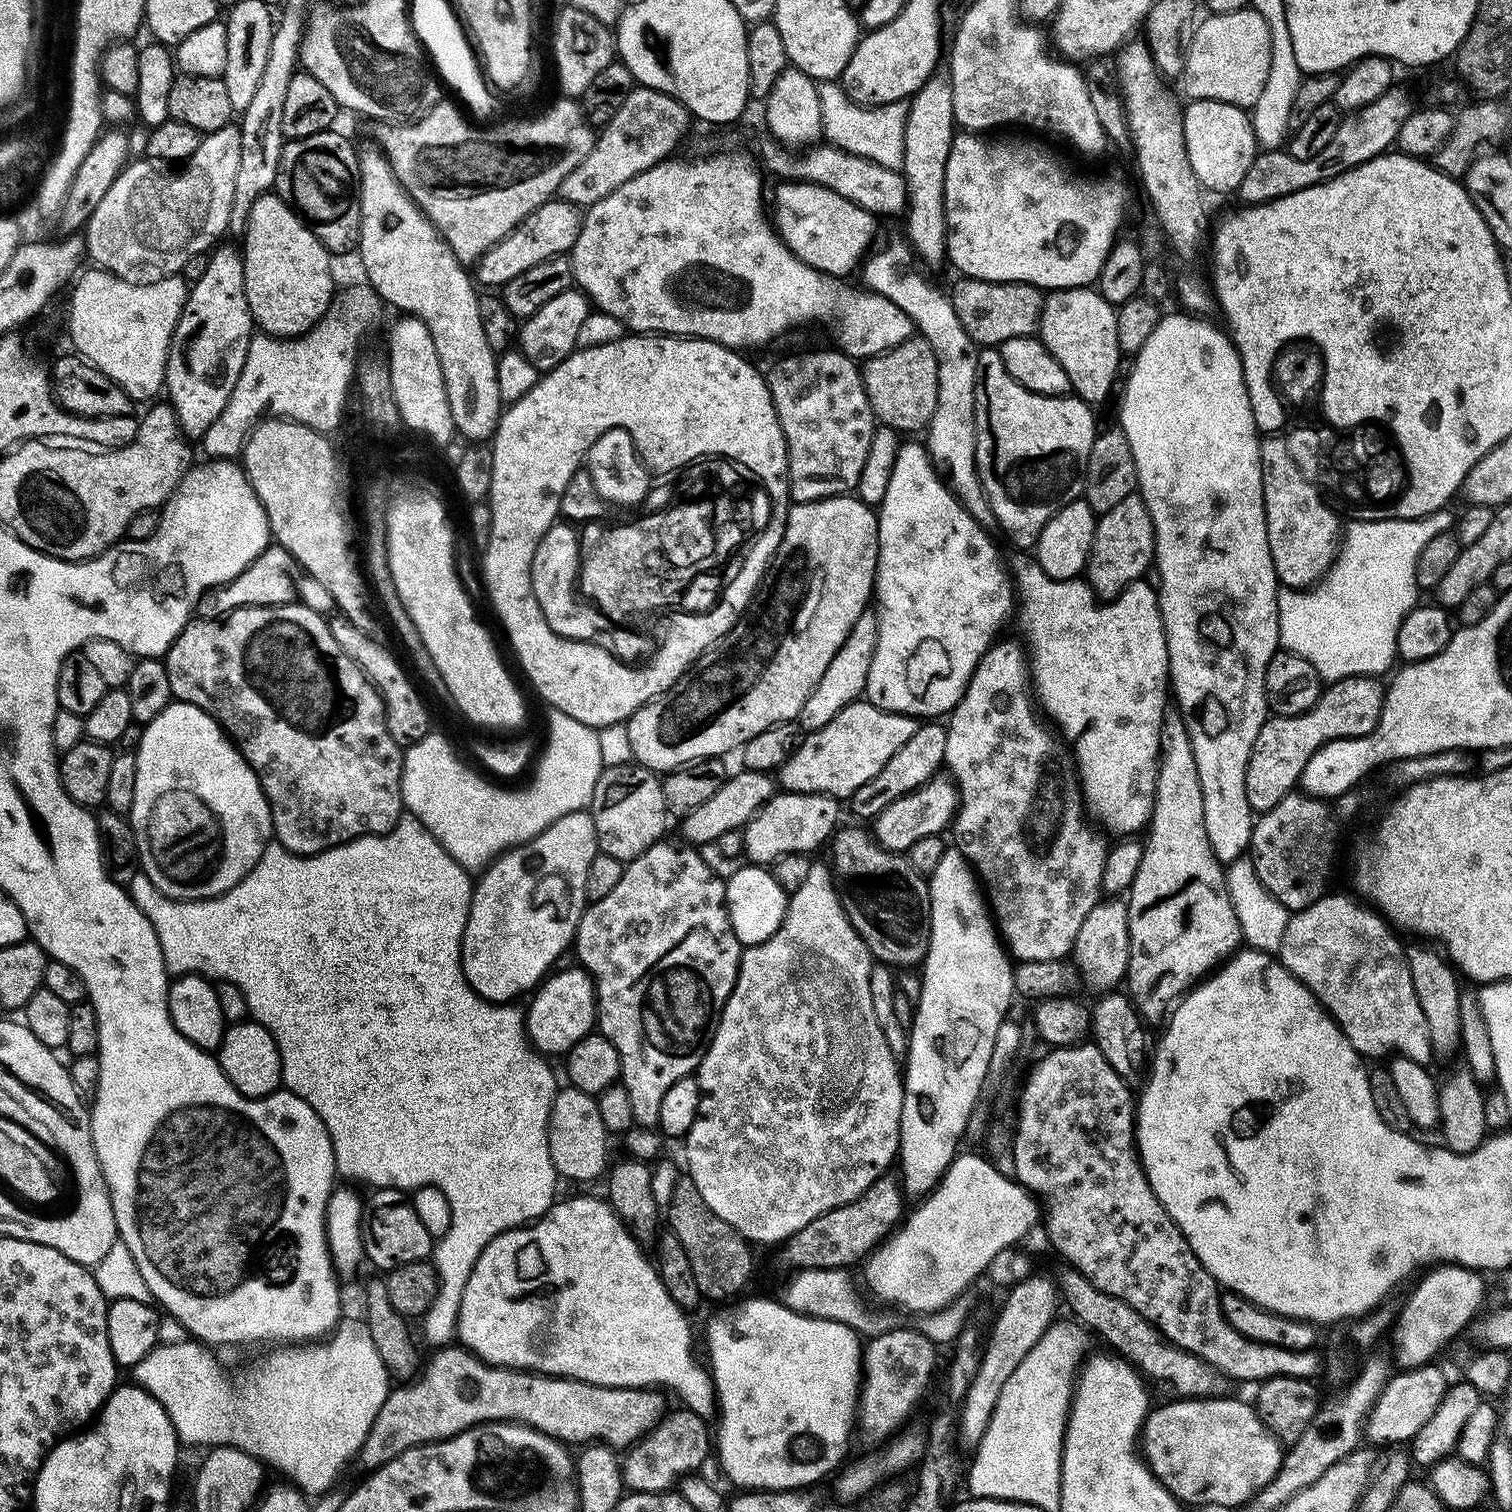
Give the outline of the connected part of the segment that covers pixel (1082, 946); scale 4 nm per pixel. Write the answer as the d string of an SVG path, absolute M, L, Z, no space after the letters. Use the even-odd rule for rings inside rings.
M1120 898L1101 899L1086 914L1082 927L1078 929L1078 938L1074 938L1074 946L1070 953L1071 963L1074 965L1079 979L1084 980L1096 991L1103 994L1121 987L1122 981L1128 974L1128 951L1130 950L1130 930L1128 929L1128 905Z

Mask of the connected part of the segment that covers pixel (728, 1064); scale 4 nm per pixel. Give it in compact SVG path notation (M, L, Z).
M813 862L806 882L798 886L796 892L788 897L788 909L782 926L761 944L745 947L740 954L738 978L732 987L730 998L720 1015L718 1030L702 1058L700 1067L694 1075L700 1087L698 1114L694 1126L690 1126L684 1144L684 1156L688 1159L687 1175L698 1186L698 1194L706 1201L706 1206L718 1214L734 1230L744 1235L745 1240L760 1244L779 1245L789 1240L802 1226L814 1222L822 1214L838 1206L846 1206L866 1191L870 1185L885 1175L893 1167L900 1150L900 1123L902 1122L902 1102L904 1101L904 1082L902 1068L898 1058L886 1046L878 1018L874 1018L874 1005L870 1002L870 970L874 957L868 951L866 942L854 930L844 912L842 902L836 894L836 885L832 883L832 874L824 862Z

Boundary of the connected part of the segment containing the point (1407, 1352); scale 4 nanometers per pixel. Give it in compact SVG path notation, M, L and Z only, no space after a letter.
M1441 1264L1429 1267L1419 1277L1421 1280L1417 1282L1416 1289L1407 1293L1404 1308L1391 1333L1396 1343L1395 1363L1400 1363L1401 1369L1433 1363L1437 1359L1436 1355L1468 1323L1469 1327L1477 1319L1481 1311L1479 1308L1484 1302L1484 1280L1480 1276L1483 1275L1475 1268L1464 1268L1461 1264Z

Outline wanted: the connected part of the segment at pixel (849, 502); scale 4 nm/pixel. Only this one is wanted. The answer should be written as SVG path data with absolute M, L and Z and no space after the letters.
M855 494L828 496L824 500L815 500L805 504L793 503L788 509L782 542L778 546L776 556L765 575L760 591L756 593L756 599L748 607L742 619L710 651L700 655L688 667L686 674L682 674L682 678L678 678L678 682L674 682L674 686L670 686L670 690L654 697L650 702L646 702L627 720L633 761L642 765L643 768L648 768L651 772L667 774L673 772L675 768L683 768L685 764L691 764L694 760L705 760L711 756L727 757L727 752L735 753L743 748L746 742L750 742L750 738L754 738L754 734L762 734L762 730L770 730L770 726L775 724L795 721L800 715L802 705L806 703L806 698L810 698L810 694L814 694L814 686L818 686L822 674L826 674L826 666L830 666L834 654L838 654L838 650L842 650L842 642L846 642L846 637L850 635L854 622L858 622L858 618L862 618L862 614L869 611L871 604L868 603L871 600L873 603L874 600L876 565L879 559L878 516L873 505L864 504Z

